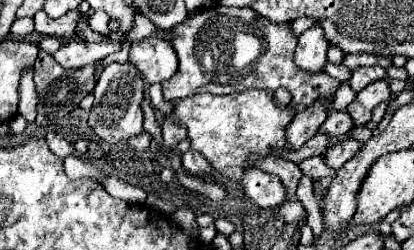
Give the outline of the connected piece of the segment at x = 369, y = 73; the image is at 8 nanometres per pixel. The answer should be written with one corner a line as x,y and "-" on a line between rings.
360,67
352,73
348,83
356,93
360,93
368,83
378,81
378,79
386,79
386,71
382,67

